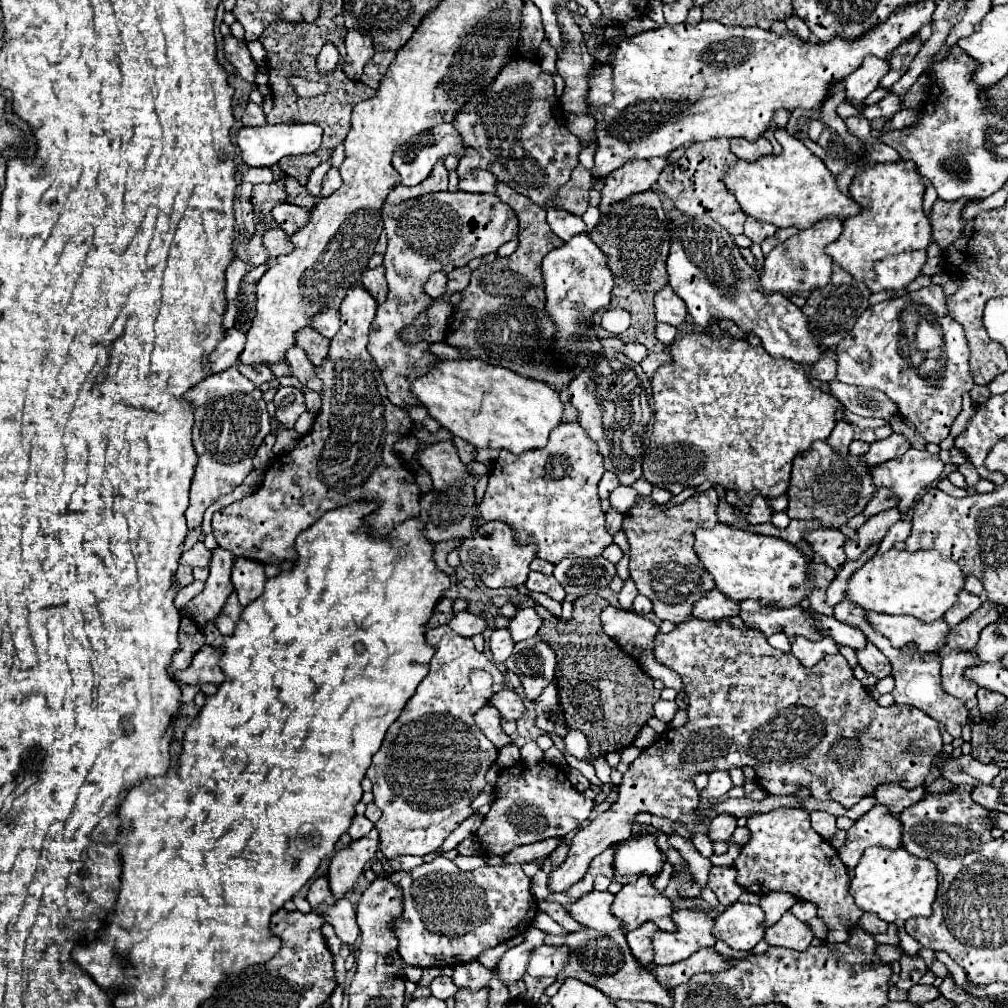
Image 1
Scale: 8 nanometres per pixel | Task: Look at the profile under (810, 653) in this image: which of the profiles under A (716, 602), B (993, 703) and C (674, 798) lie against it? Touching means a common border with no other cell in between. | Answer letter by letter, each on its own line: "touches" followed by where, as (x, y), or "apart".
A: apart
B: apart
C: touches (812, 665)

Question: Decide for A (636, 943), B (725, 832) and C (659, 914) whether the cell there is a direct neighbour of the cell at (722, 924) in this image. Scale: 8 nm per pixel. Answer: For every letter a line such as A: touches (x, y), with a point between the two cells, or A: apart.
A: apart
B: apart
C: apart

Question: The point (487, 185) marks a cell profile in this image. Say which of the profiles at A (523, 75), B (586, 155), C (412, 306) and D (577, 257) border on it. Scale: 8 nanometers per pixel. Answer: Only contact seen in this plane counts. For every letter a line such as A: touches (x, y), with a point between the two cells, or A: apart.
A: touches (484, 170)
B: apart
C: touches (476, 192)
D: apart

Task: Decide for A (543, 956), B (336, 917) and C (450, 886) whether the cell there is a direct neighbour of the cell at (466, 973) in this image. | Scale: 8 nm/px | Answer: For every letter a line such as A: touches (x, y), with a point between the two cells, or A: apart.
A: apart
B: apart
C: touches (465, 962)

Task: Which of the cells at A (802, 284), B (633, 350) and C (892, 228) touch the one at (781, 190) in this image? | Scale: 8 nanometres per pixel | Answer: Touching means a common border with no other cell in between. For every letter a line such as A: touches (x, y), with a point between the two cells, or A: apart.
A: touches (820, 221)
B: apart
C: touches (857, 203)

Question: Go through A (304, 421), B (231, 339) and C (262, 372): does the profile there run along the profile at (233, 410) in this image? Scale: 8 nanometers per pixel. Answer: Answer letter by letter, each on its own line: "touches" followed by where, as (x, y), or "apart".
A: apart
B: touches (224, 369)
C: touches (247, 377)

